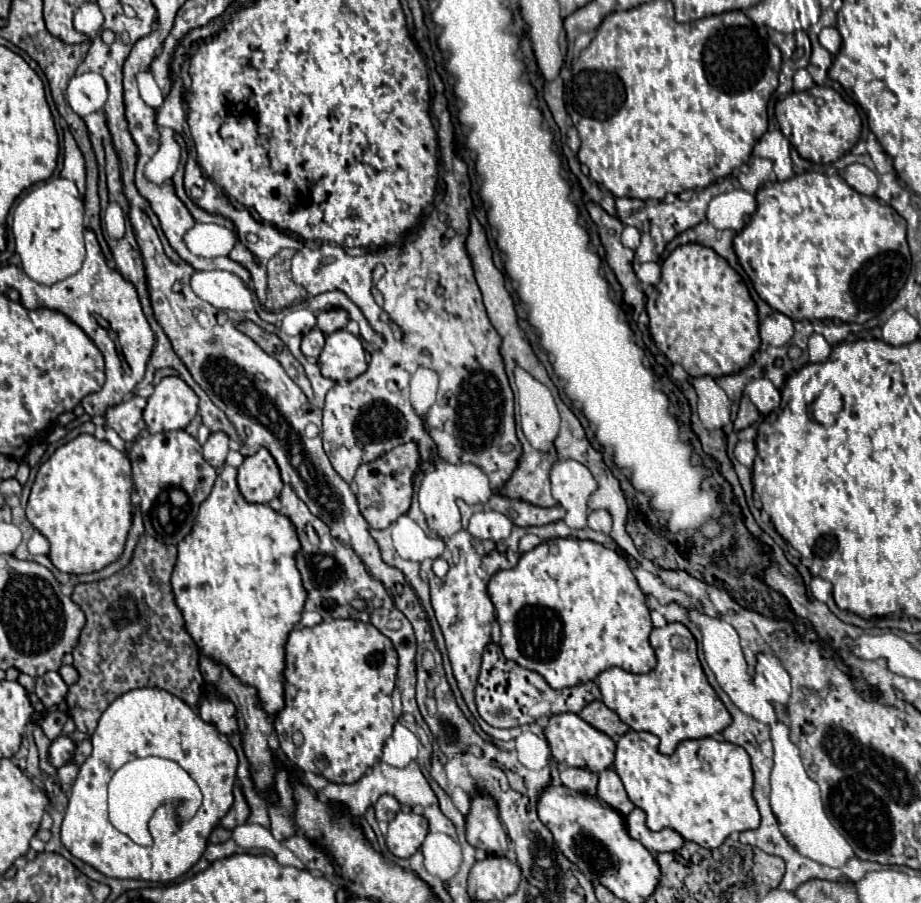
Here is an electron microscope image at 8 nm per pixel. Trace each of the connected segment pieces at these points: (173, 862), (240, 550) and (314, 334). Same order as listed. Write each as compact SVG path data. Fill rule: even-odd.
M160 688L130 690L122 694L120 698L116 698L98 720L98 728L92 734L92 754L82 764L80 776L76 778L70 798L68 798L68 808L66 808L66 816L64 816L62 830L60 830L62 844L66 846L66 850L70 850L72 856L94 866L98 872L110 878L140 878L140 880L152 880L152 882L176 880L178 876L188 872L198 862L198 858L204 854L212 828L232 808L232 802L234 802L232 786L236 780L236 766L238 766L238 758L230 742L224 736L218 736L218 732L214 732L214 726L206 724L186 702L182 702L174 694L160 690ZM144 756L158 756L158 758L168 758L168 760L178 762L192 776L192 780L200 786L202 796L204 796L200 810L191 819L180 820L179 824L172 810L174 804L166 808L158 808L158 812L154 814L154 820L150 820L150 832L154 836L154 844L148 848L134 844L126 834L116 830L108 820L108 808L106 808L106 788L108 788L112 774L118 768L122 768L126 762L134 758L144 758Z
M224 466L210 496L200 506L192 532L178 544L178 560L172 572L172 594L182 612L186 632L206 658L226 666L242 684L256 690L258 706L270 718L284 708L286 640L300 622L308 594L296 568L300 548L292 520L274 512L268 504L248 504L238 490L236 468Z
M314 328L302 338L302 354L308 358L318 358L322 346L324 346L324 334L318 328Z

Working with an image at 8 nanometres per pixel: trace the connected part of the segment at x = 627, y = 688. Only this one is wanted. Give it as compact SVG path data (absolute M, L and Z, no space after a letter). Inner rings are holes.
M672 622L664 628L654 628L650 636L652 636L652 648L656 650L656 658L658 658L656 668L646 674L632 674L622 668L608 668L606 672L598 676L598 688L602 692L602 702L610 710L614 710L618 718L624 724L628 724L632 730L644 730L644 732L658 736L662 754L672 754L676 746L684 740L708 738L728 728L732 724L732 716L726 710L724 702L714 692L714 688L708 684L708 678L698 660L698 646L696 646L696 638L692 636L692 632L684 624ZM674 638L678 638L682 646L674 646Z

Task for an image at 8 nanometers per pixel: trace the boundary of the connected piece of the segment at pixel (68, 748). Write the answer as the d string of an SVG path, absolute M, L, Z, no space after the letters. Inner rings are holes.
M58 736L56 740L50 742L48 762L50 762L54 768L60 768L62 764L66 764L66 760L70 760L72 752L74 752L74 742L72 742L68 736Z

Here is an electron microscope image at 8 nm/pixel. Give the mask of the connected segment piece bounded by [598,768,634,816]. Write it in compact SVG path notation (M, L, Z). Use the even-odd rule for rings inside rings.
M608 768L606 772L600 772L598 796L602 800L606 800L606 804L610 804L612 808L618 808L618 812L622 812L624 816L628 816L634 810L634 804L630 802L628 794L624 790L624 784L622 784L622 780L616 774L614 768Z

